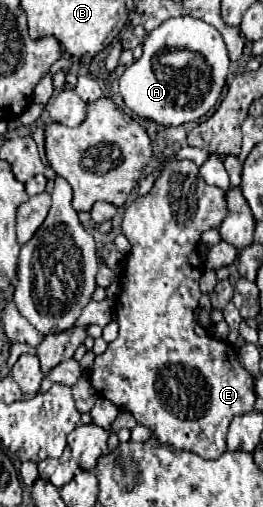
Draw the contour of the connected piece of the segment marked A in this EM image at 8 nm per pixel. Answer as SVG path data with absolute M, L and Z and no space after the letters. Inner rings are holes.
M190 16L170 18L146 38L142 58L128 66L122 74L120 94L124 98L124 104L138 116L164 126L180 126L202 118L210 108L216 106L226 84L228 66L230 60L226 44L222 42L222 36L218 34L218 30L214 30L214 26ZM174 50L188 50L194 54L188 68L176 70L160 62L160 56L164 52Z

